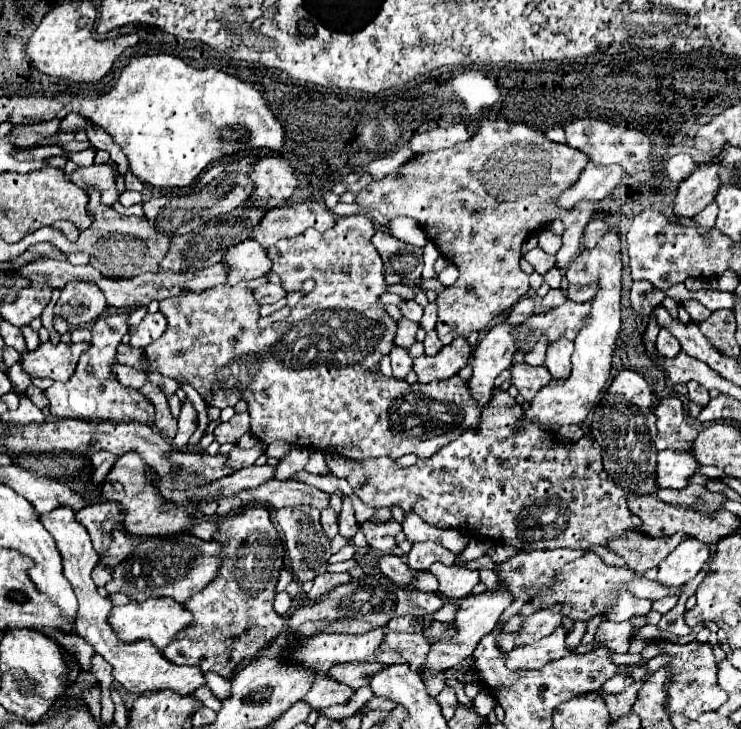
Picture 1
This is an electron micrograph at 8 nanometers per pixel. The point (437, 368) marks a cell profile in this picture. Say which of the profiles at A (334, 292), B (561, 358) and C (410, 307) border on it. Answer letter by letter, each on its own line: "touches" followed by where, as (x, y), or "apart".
A: touches (436, 379)
B: apart
C: apart

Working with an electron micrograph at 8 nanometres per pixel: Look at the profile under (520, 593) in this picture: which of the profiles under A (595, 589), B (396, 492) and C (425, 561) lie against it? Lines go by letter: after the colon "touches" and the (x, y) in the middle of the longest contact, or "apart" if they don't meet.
A: touches (557, 574)
B: touches (553, 549)
C: apart

